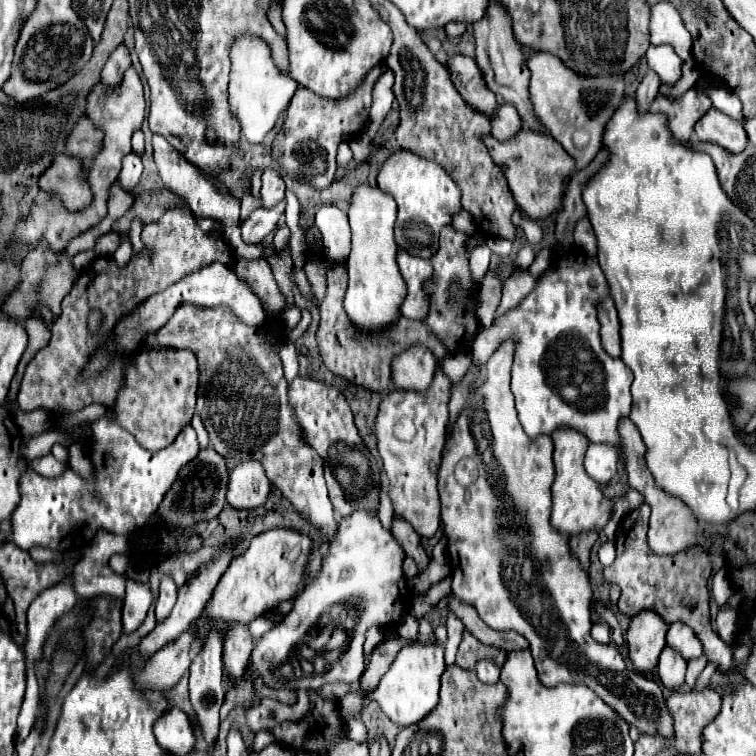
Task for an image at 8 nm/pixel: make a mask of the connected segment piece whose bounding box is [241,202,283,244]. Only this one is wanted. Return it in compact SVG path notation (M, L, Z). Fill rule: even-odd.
M283 202L279 206L273 206L271 210L267 208L257 208L249 218L243 220L241 224L241 234L243 234L243 240L247 244L259 244L263 242L263 238L273 232L277 228L277 222L279 222L279 216L283 212Z

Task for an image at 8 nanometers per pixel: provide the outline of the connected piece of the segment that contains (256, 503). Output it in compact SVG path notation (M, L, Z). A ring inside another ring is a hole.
M249 458L231 470L227 484L227 502L233 508L259 508L267 502L269 494L271 484L265 476L263 466L255 458Z

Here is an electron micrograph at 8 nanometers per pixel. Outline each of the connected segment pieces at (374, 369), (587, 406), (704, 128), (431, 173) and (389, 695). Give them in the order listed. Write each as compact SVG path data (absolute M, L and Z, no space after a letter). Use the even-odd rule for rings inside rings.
M333 266L327 272L327 296L321 302L321 322L317 330L317 342L319 342L319 354L323 358L323 364L333 372L339 374L355 384L363 384L379 394L389 392L393 386L391 380L391 360L399 356L401 352L409 350L413 344L421 344L431 348L433 334L425 326L425 322L409 320L405 316L399 318L391 328L387 328L381 334L375 336L363 336L355 330L355 326L349 322L345 310L343 310L343 296L347 290L347 270L345 266Z
M555 254L549 268L537 280L537 286L519 302L515 308L499 316L491 328L481 330L473 342L472 363L485 365L502 341L509 338L515 342L515 362L511 370L511 390L519 408L519 420L531 440L539 436L551 436L559 428L575 428L589 442L609 442L619 444L617 422L629 416L631 408L631 370L627 376L627 366L621 358L611 358L599 338L599 318L597 306L609 296L609 286L603 270L595 256L587 254ZM583 336L591 336L591 350L585 346Z
M711 108L697 124L695 124L697 140L707 140L723 146L725 150L737 154L745 150L747 134L743 130L743 120L733 120L727 114Z
M399 150L387 158L379 170L377 184L385 194L391 194L399 206L395 222L395 242L399 248L413 256L431 258L439 250L439 230L451 224L451 214L459 212L459 186L453 178L435 162L427 162L409 150Z
M413 642L401 648L393 660L389 672L381 678L379 686L373 692L373 700L379 702L383 712L399 726L409 726L427 716L439 702L439 678L445 672L445 658L441 644L421 644Z

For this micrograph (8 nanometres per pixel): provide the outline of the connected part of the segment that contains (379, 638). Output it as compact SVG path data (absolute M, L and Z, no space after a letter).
M373 625L366 632L366 641L364 644L364 663L365 668L367 667L367 663L369 660L369 656L371 652L374 650L375 646L384 640L384 631L378 630L382 629L381 626Z

